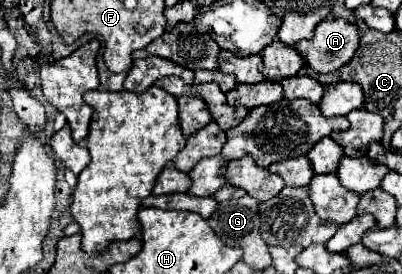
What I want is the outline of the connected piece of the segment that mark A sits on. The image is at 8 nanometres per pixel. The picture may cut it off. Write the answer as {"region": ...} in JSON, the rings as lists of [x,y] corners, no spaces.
{"region":[[[328,17],[314,29],[312,39],[304,39],[294,47],[304,55],[306,63],[318,73],[332,73],[348,65],[358,51],[360,37],[356,23]]]}

